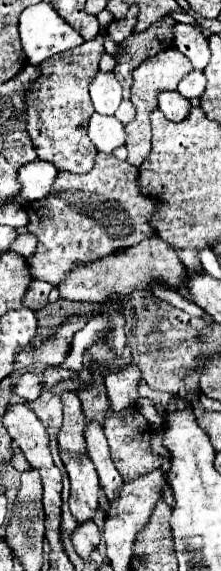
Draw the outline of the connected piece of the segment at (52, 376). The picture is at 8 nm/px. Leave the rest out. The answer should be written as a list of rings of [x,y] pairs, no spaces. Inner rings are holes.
[[[46,367],[42,377],[44,377],[44,387],[50,387],[50,385],[56,385],[58,381],[74,377],[74,373],[68,369],[60,369],[60,367]]]

